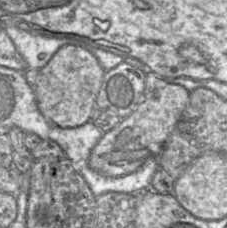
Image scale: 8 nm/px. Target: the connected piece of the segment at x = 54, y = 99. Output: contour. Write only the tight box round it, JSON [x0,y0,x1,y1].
[34,46,105,128]

